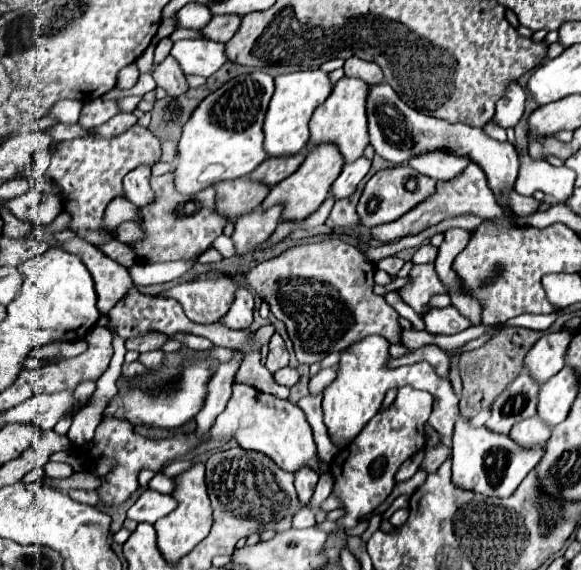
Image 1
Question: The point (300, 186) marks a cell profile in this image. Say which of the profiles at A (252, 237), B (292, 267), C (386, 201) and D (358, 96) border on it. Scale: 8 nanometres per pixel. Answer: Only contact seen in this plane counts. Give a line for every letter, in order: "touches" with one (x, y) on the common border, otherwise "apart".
A: touches (275, 204)
B: apart
C: apart
D: touches (329, 143)

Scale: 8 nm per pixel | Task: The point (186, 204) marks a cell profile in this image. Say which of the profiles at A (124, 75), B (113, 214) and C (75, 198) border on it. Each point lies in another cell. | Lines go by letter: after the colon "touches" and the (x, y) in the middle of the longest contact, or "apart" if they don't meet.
A: apart
B: touches (140, 215)
C: touches (135, 253)

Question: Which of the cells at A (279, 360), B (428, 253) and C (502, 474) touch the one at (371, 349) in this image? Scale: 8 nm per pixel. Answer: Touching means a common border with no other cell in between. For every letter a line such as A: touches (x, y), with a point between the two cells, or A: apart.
A: apart
B: apart
C: touches (453, 427)

